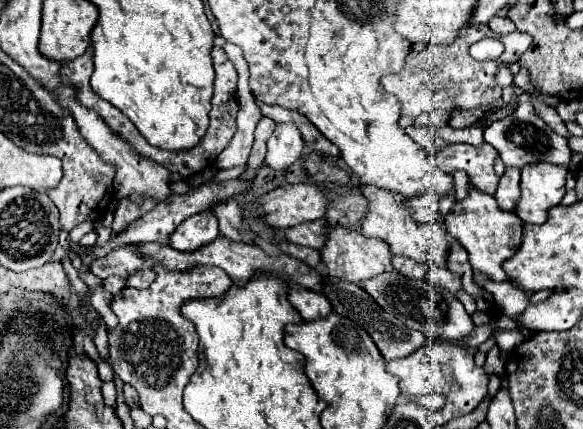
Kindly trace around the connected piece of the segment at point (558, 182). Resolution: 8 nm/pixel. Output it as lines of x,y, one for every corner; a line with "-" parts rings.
529,164
521,170
521,198
515,206
515,214
527,224
543,224
547,210
557,206
565,196
565,174
567,168
557,168
555,164

